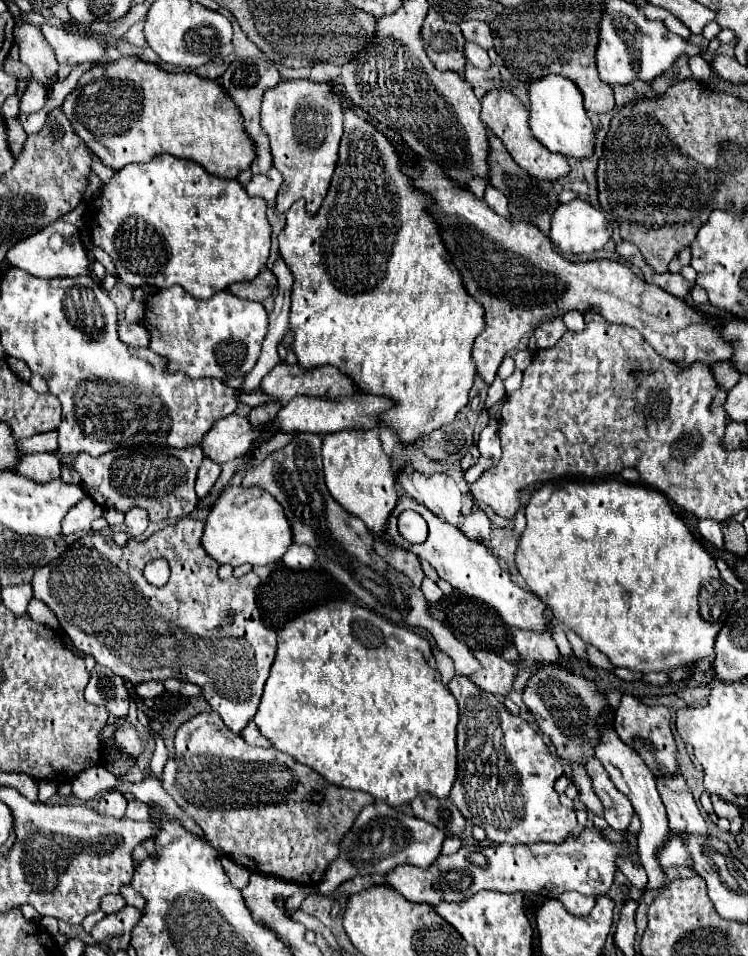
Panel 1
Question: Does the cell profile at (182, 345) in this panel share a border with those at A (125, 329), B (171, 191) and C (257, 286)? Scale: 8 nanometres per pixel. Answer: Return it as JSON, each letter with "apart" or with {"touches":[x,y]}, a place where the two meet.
{"A":{"touches":[147,332]},"B":{"touches":[190,293]},"C":{"touches":[243,297]}}

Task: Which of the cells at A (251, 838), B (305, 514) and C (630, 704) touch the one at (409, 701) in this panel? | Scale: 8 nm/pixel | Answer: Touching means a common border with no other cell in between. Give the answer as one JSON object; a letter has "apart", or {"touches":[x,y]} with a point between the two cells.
{"A":{"touches":[320,774]},"B":{"touches":[386,618]},"C":"apart"}

